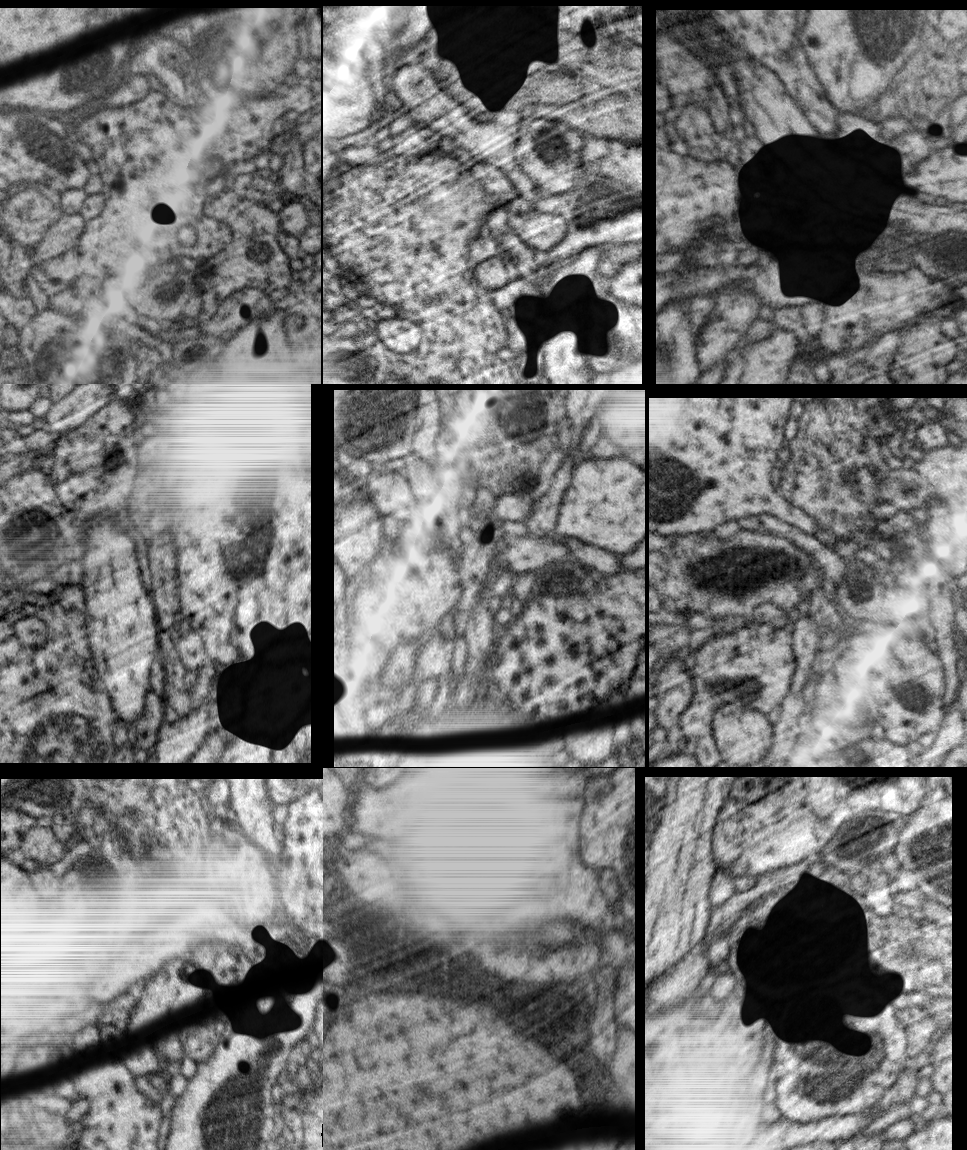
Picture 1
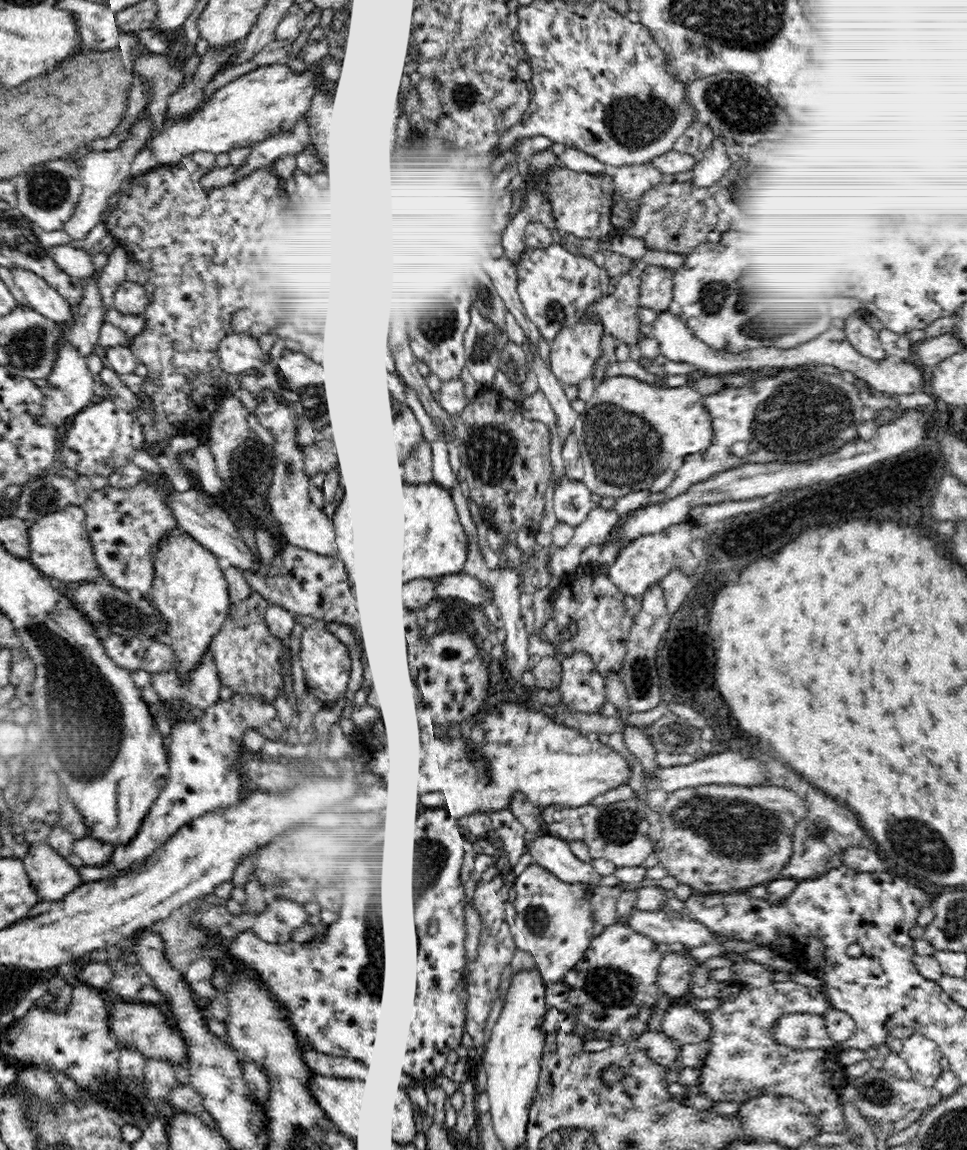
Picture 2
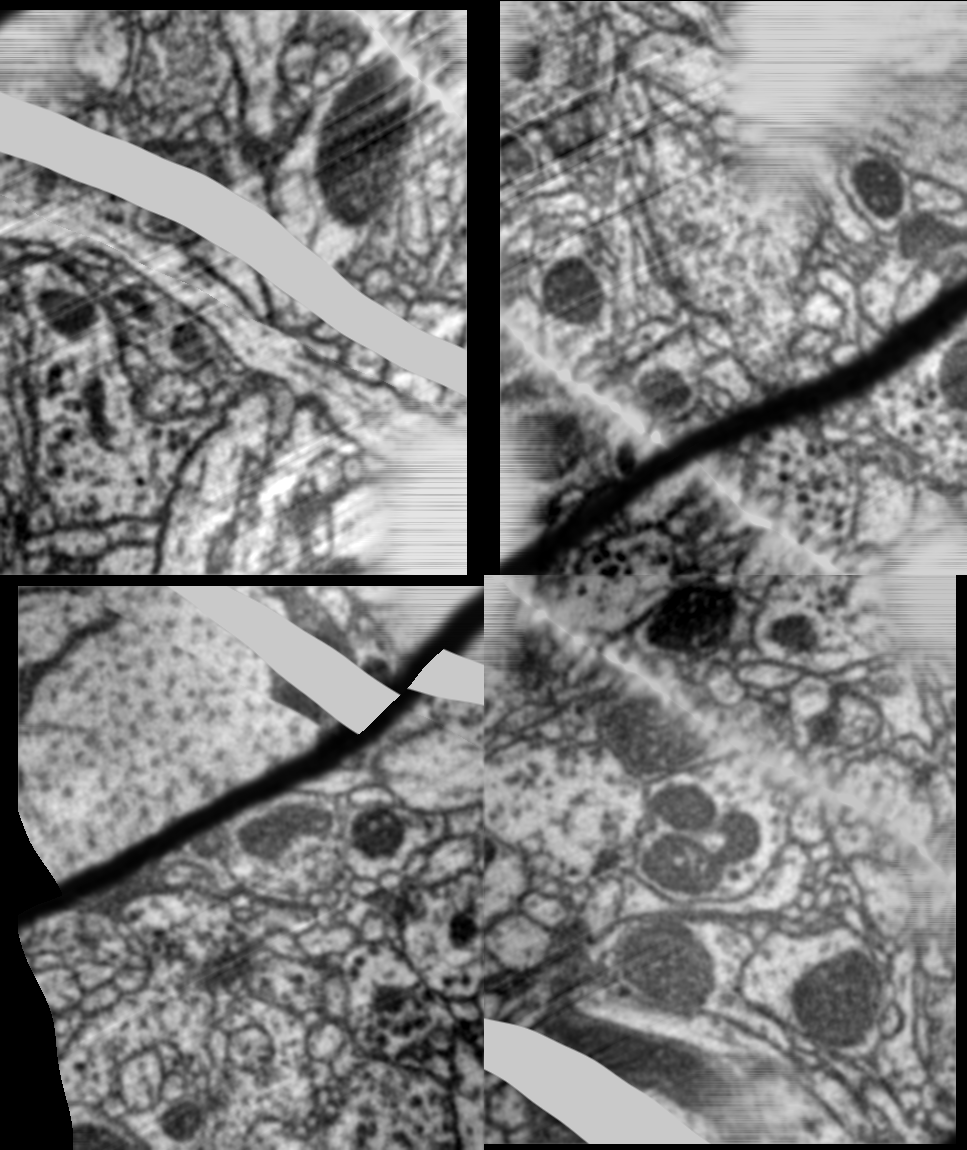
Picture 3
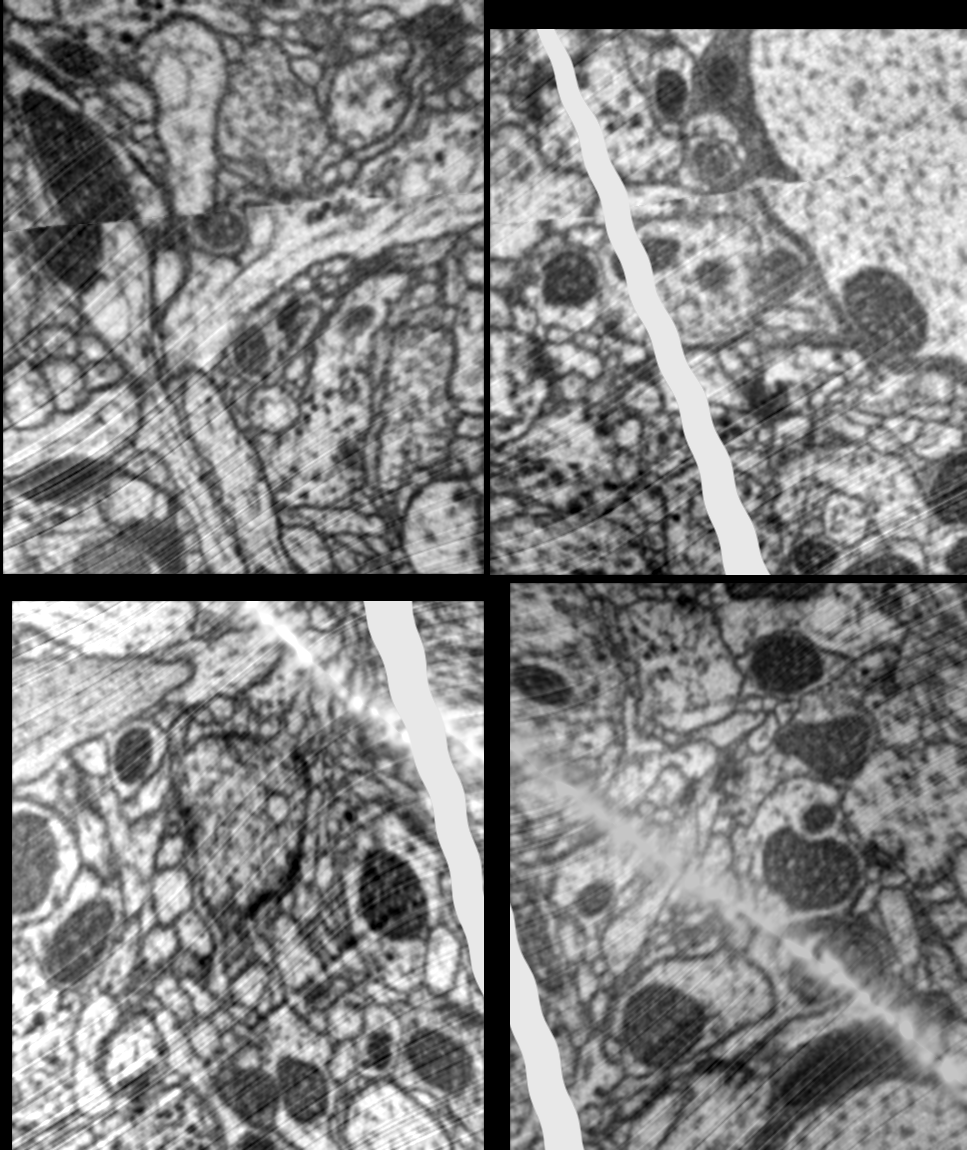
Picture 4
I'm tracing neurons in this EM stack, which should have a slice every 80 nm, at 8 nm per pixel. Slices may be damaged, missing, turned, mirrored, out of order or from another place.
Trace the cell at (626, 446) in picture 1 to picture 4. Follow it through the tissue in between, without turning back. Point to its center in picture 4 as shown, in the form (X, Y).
(344, 1021)

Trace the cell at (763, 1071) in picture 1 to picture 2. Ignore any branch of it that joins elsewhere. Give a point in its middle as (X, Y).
(861, 336)

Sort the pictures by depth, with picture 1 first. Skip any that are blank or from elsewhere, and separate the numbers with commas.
1, 2, 3, 4

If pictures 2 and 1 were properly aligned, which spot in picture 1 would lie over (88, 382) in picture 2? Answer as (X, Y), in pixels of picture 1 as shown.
(550, 370)

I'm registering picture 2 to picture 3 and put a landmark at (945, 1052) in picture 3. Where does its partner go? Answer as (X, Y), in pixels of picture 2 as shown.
(533, 484)

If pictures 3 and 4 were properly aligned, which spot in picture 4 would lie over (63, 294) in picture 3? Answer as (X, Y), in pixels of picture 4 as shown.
(357, 302)

